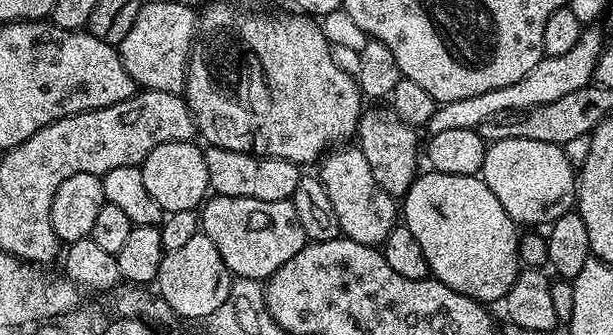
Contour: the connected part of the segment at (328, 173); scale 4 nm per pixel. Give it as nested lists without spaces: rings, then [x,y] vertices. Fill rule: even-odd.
[[[336,148],[321,159],[320,177],[324,184],[324,192],[332,200],[332,208],[336,208],[336,220],[340,220],[341,237],[356,240],[356,244],[364,244],[375,248],[381,247],[383,240],[392,232],[399,221],[400,210],[396,199],[380,184],[376,184],[376,176],[372,176],[372,167],[364,160],[364,152],[357,148]]]

